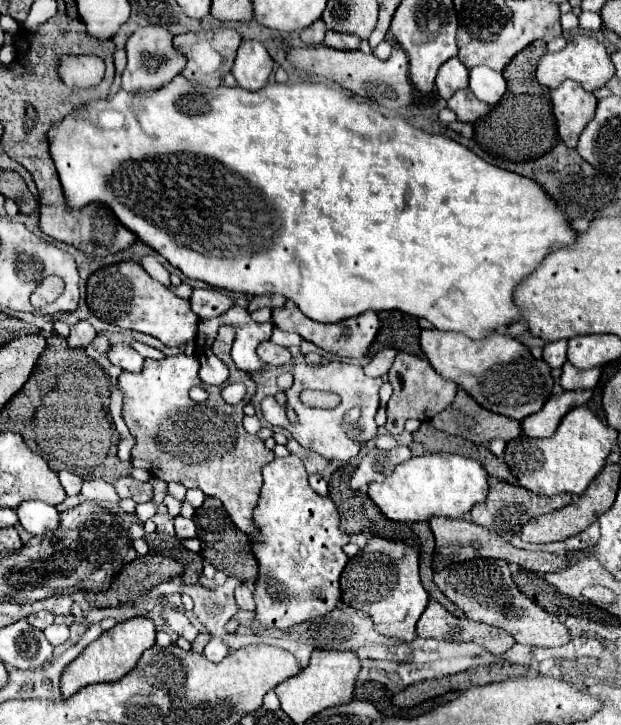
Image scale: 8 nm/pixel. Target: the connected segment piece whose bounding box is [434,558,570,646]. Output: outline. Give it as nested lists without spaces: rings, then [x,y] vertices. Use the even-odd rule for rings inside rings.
[[[474,558],[468,562],[452,564],[438,574],[434,574],[438,588],[464,612],[466,618],[474,622],[484,622],[496,628],[506,630],[514,636],[516,642],[528,646],[564,646],[570,642],[568,628],[558,622],[554,614],[548,614],[536,606],[528,596],[524,596],[514,584],[508,562],[504,560],[484,560]]]

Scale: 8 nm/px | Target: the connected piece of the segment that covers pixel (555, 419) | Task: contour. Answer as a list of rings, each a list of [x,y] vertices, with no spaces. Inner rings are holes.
[[[574,390],[574,392],[562,392],[558,396],[552,396],[544,408],[528,418],[524,418],[522,432],[530,438],[548,438],[558,428],[560,420],[576,406],[584,406],[592,396],[592,390]]]

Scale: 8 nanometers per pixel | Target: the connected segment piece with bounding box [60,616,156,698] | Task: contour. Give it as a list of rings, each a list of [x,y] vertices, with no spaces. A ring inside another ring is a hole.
[[[134,616],[126,622],[116,624],[114,628],[106,630],[100,638],[96,638],[92,644],[88,644],[82,654],[78,658],[74,658],[66,668],[64,674],[60,676],[60,690],[64,698],[70,698],[72,694],[76,694],[80,688],[88,686],[88,684],[96,684],[96,682],[116,682],[120,680],[124,674],[128,674],[140,654],[144,650],[148,650],[150,646],[154,646],[156,642],[156,630],[154,630],[154,622],[146,616]]]

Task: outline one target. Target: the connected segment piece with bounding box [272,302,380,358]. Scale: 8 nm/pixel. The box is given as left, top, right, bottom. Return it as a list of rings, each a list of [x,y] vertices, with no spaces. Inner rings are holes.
[[[286,302],[282,308],[272,310],[272,324],[282,328],[282,330],[294,330],[296,334],[300,334],[304,340],[314,342],[316,346],[320,346],[322,350],[336,354],[336,356],[346,356],[346,358],[364,358],[364,354],[368,352],[368,346],[372,344],[374,336],[378,334],[380,328],[380,320],[376,316],[376,312],[364,312],[360,316],[336,322],[336,324],[320,324],[320,322],[312,322],[308,316],[304,316],[296,304]]]

